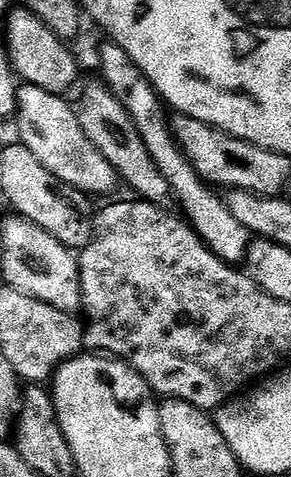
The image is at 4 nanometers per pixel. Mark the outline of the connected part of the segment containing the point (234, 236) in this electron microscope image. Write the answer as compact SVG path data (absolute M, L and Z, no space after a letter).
M111 41L105 44L100 51L100 71L104 74L101 75L103 82L108 84L112 95L118 97L126 113L130 113L142 141L146 141L146 149L158 173L162 173L162 177L166 177L170 185L175 206L181 207L179 210L188 226L222 262L233 265L243 264L248 246L251 245L254 237L231 215L230 209L226 209L223 198L201 179L194 165L190 165L190 161L176 143L165 104L159 93L153 89L151 81L142 73L142 69L134 65L130 53L126 53L126 49Z

